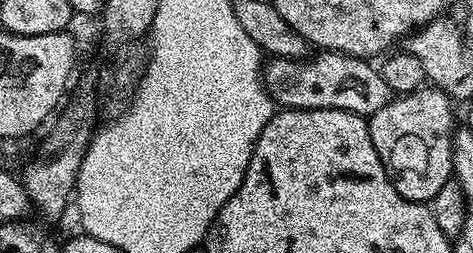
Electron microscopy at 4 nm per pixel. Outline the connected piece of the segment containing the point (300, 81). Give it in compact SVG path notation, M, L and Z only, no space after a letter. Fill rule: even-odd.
M327 51L315 55L317 57L313 61L273 57L263 66L264 86L277 106L286 109L341 109L359 113L367 119L392 100L392 89L371 60Z

